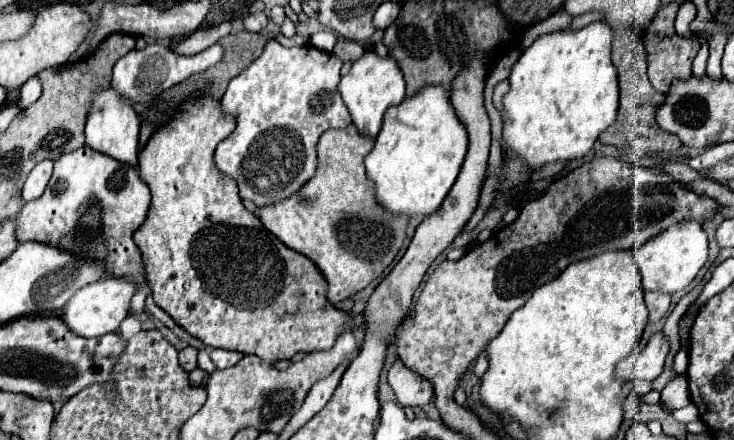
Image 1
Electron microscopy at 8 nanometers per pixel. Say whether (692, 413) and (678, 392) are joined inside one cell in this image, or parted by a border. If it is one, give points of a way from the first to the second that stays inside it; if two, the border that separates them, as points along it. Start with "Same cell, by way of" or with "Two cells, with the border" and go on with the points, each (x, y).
Two cells, with the border (672, 412), (676, 412), (676, 409), (681, 409), (682, 407), (689, 405), (691, 402)

